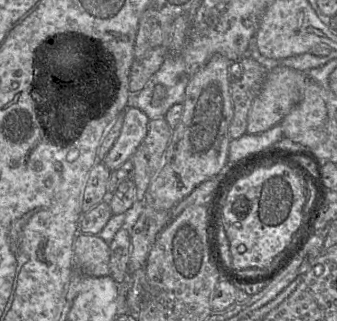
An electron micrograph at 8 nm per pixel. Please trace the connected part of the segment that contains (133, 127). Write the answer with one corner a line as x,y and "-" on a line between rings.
134,107
124,111
120,135
102,161
110,171
131,159
147,134
148,123
149,118
143,111

